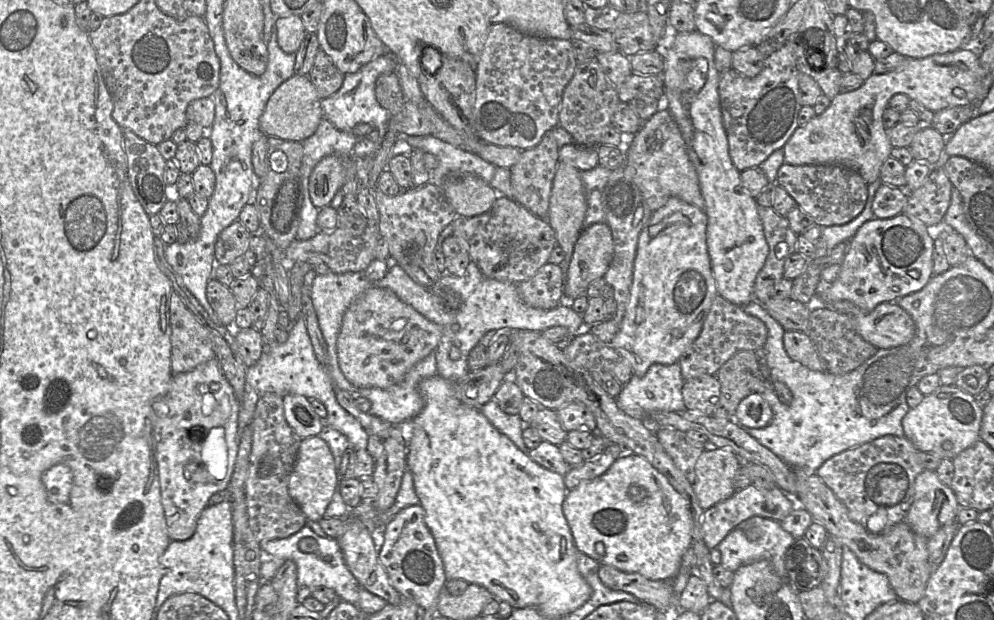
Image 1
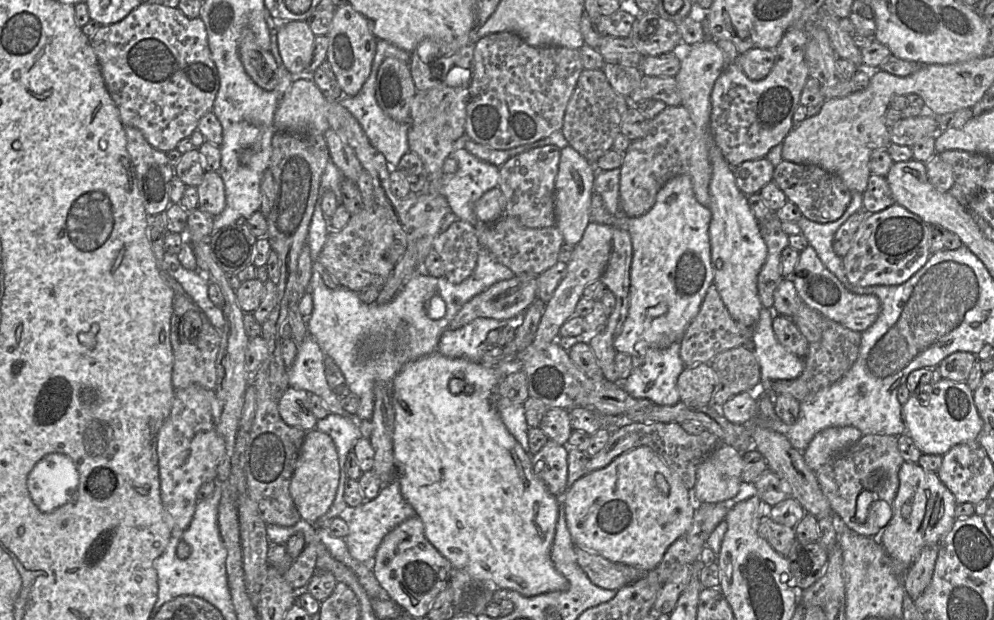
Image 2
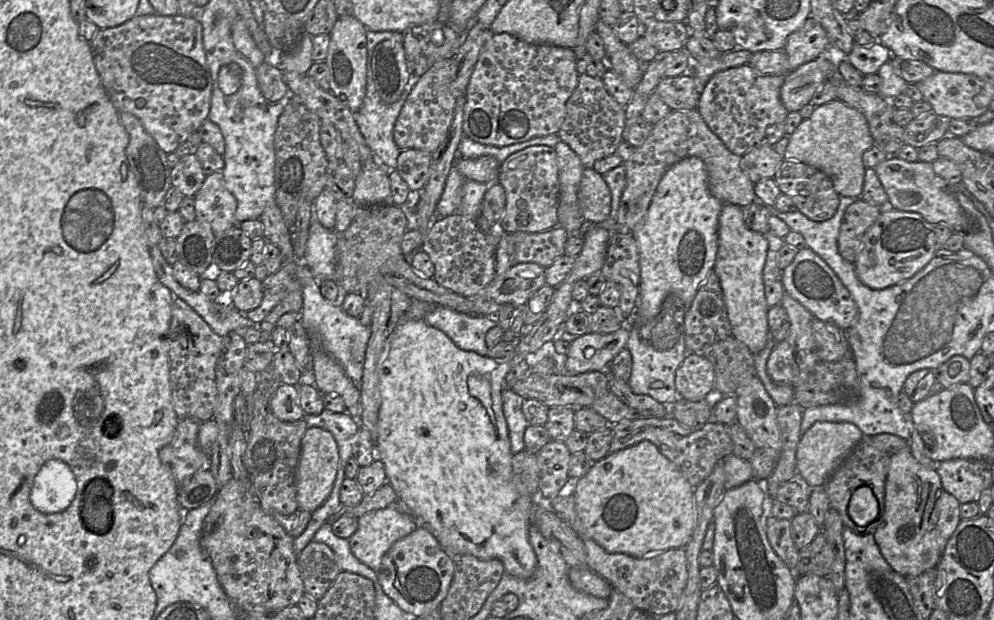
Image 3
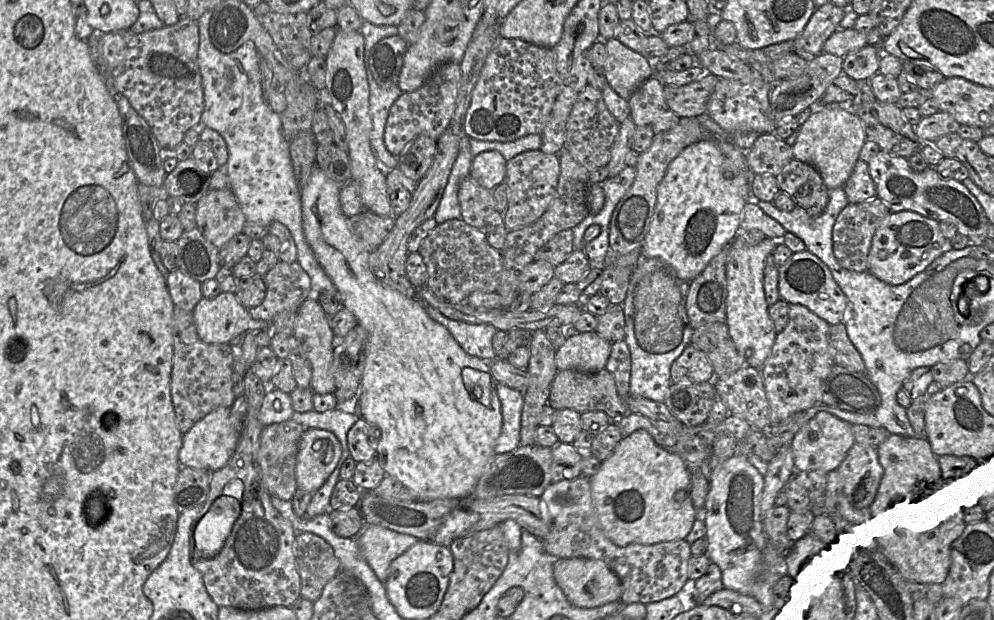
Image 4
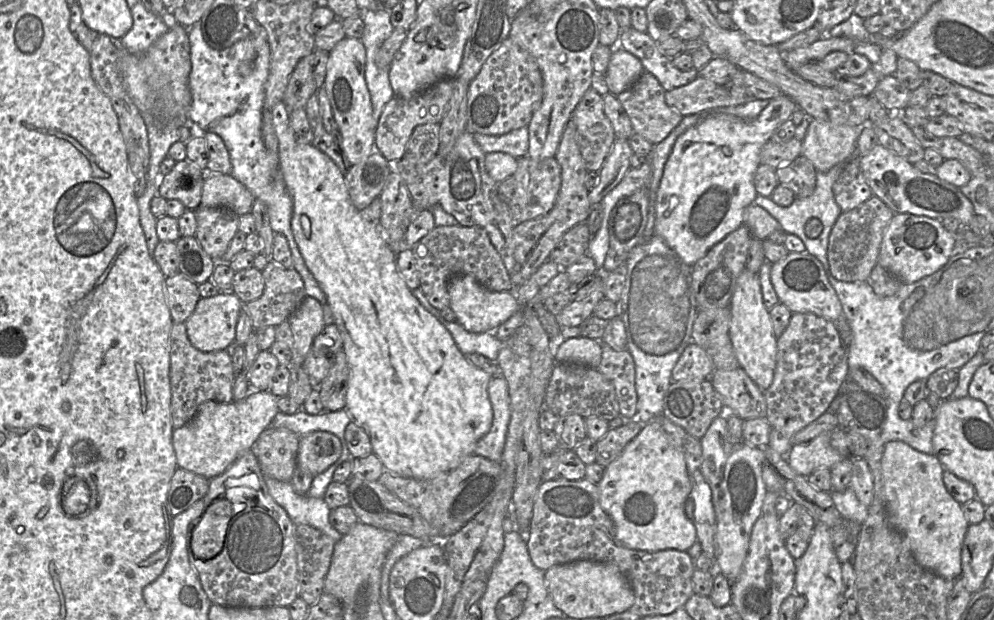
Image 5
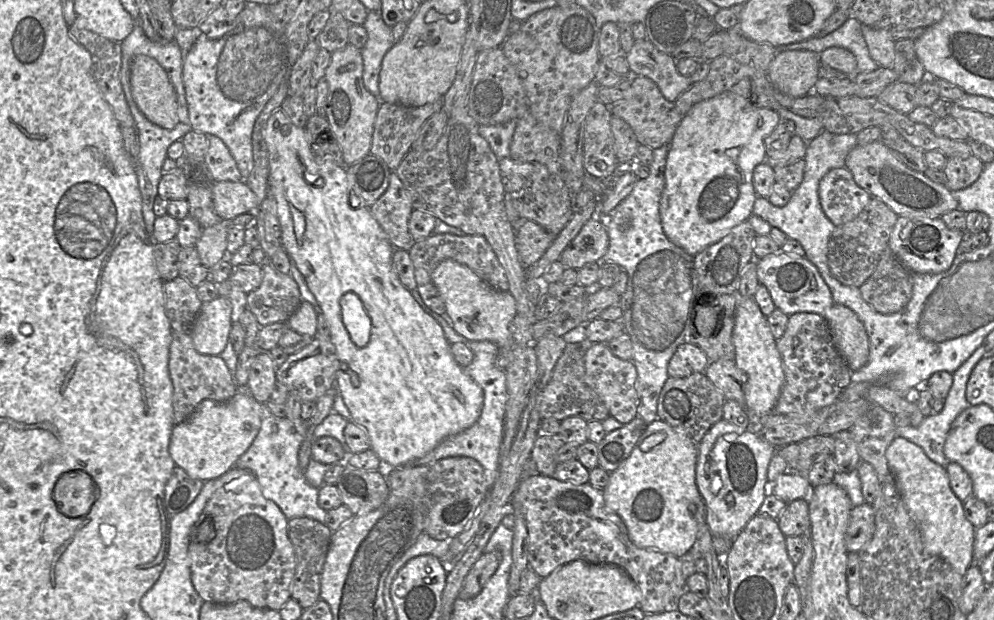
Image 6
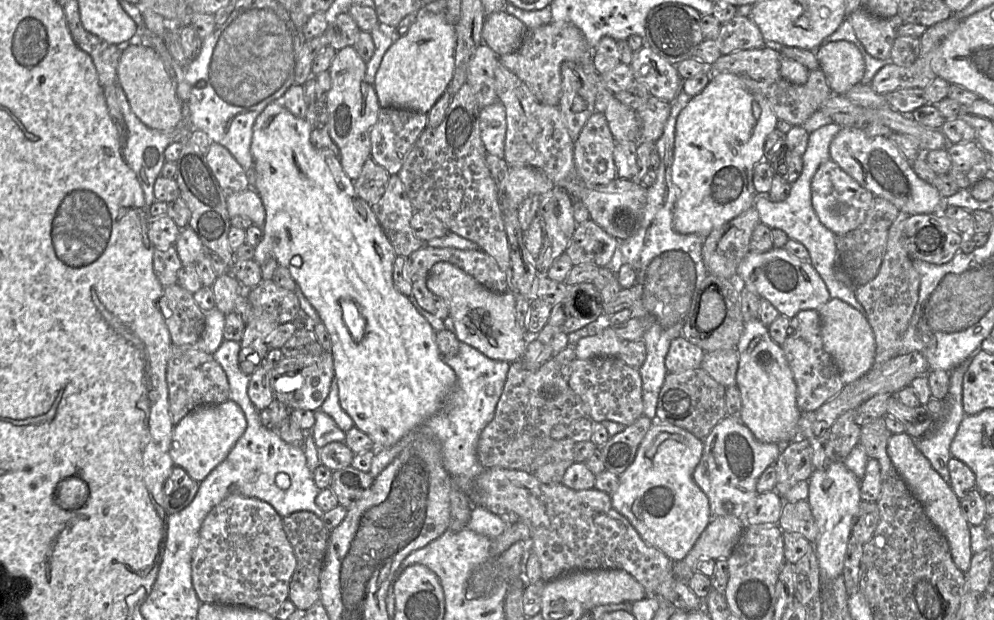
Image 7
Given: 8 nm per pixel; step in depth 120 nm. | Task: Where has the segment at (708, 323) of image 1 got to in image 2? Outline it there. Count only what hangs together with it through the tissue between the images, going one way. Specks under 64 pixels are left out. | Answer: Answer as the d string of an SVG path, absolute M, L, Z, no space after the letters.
M712 283L707 289L698 314L681 340L680 357L686 367L700 363L710 364L717 354L752 341L752 329L741 325L731 316Z

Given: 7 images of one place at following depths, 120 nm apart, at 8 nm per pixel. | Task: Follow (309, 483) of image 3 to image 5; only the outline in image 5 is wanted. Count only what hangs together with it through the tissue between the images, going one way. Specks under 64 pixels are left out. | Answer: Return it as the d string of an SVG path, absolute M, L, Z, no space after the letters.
M311 432L300 436L297 467L315 477L334 464L341 454L341 442L334 434Z

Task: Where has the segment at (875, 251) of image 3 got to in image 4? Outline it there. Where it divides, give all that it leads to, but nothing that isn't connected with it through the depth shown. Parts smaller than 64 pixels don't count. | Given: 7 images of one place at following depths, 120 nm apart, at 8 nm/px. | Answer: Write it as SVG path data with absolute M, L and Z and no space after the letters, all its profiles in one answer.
M910 210L891 212L883 219L872 238L868 271L885 283L900 285L922 272L951 248L950 240L943 236L937 220Z

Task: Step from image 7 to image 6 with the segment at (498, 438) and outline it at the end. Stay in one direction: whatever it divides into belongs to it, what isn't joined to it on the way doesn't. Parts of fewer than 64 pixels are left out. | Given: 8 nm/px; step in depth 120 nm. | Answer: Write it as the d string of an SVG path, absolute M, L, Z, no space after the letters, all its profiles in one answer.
M592 342L568 344L558 359L551 380L537 395L537 408L541 419L555 418L559 421L570 416L579 416L587 422L603 421L610 416L609 410L599 395L586 383L584 352Z

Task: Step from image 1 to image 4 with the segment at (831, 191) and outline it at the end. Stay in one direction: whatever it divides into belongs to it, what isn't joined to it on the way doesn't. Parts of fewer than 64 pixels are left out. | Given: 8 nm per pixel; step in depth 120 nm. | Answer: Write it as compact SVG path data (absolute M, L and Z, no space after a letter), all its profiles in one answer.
M793 158L775 176L780 191L791 197L797 206L800 206L811 216L819 216L829 202L829 189L825 185L819 172L810 164Z

